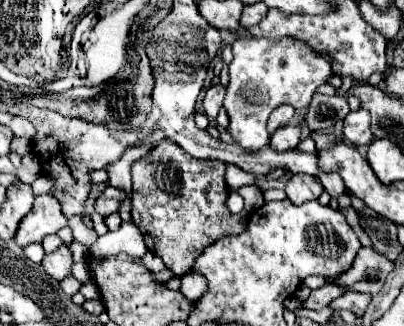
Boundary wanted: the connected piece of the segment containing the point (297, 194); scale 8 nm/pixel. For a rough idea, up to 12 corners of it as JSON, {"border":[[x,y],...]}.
{"border":[[296,174],[286,184],[292,204],[316,200],[322,182],[310,174]]}

